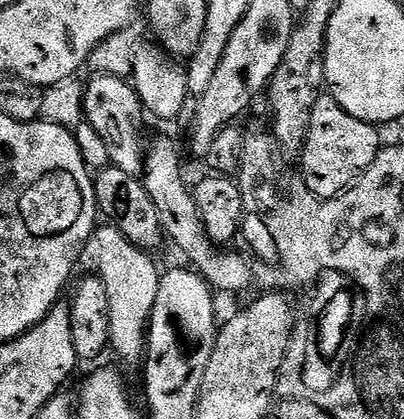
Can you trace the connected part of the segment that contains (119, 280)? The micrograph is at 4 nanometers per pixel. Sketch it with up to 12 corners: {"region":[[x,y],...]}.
{"region":[[111,223],[95,230],[111,352],[139,366],[162,276]]}

